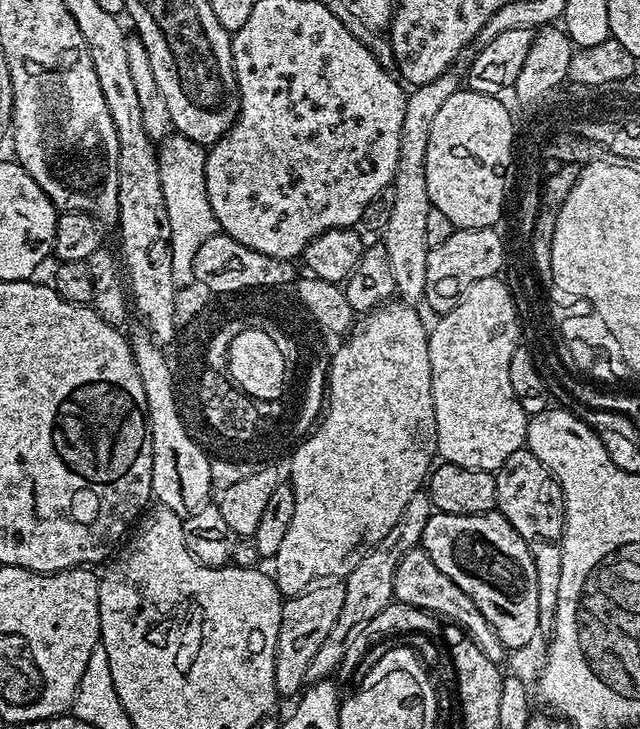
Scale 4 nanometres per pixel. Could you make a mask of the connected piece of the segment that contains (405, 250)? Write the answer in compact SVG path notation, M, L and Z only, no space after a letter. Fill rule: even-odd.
M454 70L443 72L431 83L417 85L408 95L406 113L402 120L402 138L399 142L399 160L392 187L395 190L394 210L382 233L382 243L387 248L391 272L396 284L395 291L407 303L423 299L426 280L426 225L431 208L426 187L426 147L430 125L447 98L459 91L462 80Z

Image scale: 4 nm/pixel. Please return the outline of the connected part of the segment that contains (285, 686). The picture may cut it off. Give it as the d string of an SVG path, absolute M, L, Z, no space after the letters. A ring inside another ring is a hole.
M336 578L327 582L317 582L304 592L284 600L276 647L276 690L281 697L295 697L305 687L310 658L314 658L314 653L322 647L322 642L326 642L326 634L334 630L334 622L338 622L338 614L342 614L344 602L346 590L343 583Z

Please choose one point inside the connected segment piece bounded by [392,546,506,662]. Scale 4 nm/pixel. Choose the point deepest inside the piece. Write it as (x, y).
(417, 582)

